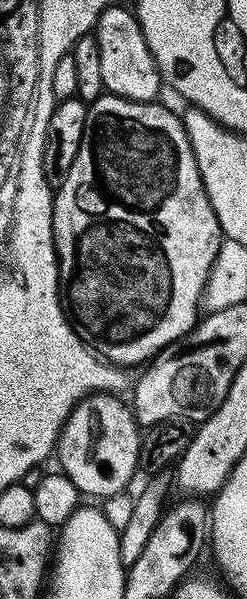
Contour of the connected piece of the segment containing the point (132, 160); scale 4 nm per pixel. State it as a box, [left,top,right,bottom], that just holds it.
[52,92,225,367]

